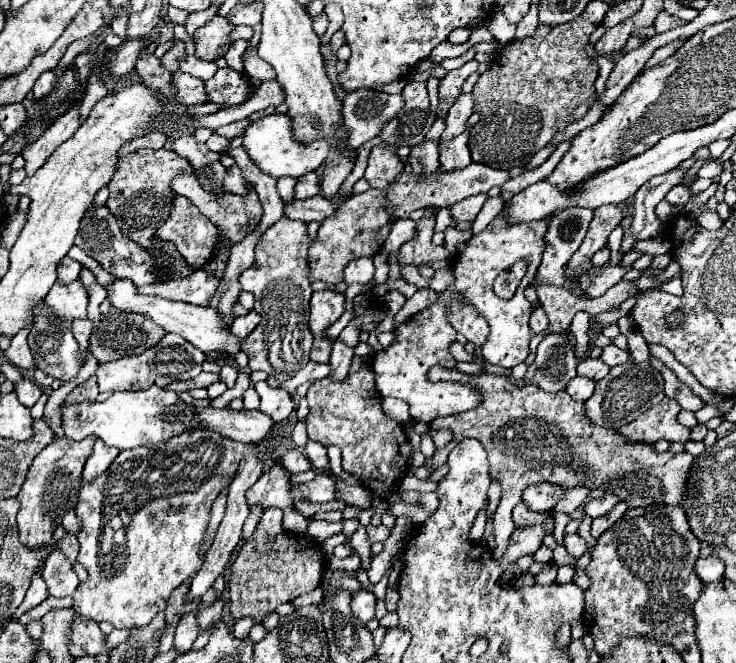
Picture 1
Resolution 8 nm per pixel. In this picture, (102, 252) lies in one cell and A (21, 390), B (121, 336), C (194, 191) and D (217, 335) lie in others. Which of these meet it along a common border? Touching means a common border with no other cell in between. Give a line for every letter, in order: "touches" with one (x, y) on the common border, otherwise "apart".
A: apart
B: apart
C: apart
D: touches (128, 279)

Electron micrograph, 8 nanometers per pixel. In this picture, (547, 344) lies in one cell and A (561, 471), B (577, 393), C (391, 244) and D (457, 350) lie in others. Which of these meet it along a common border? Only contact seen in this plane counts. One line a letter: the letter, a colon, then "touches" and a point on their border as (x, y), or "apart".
A: touches (546, 390)
B: touches (569, 381)
C: apart
D: apart

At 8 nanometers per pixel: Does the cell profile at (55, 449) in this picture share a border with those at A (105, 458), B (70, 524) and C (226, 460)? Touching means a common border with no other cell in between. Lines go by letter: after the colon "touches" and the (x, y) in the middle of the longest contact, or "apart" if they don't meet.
A: touches (87, 458)
B: touches (64, 514)
C: touches (77, 493)

